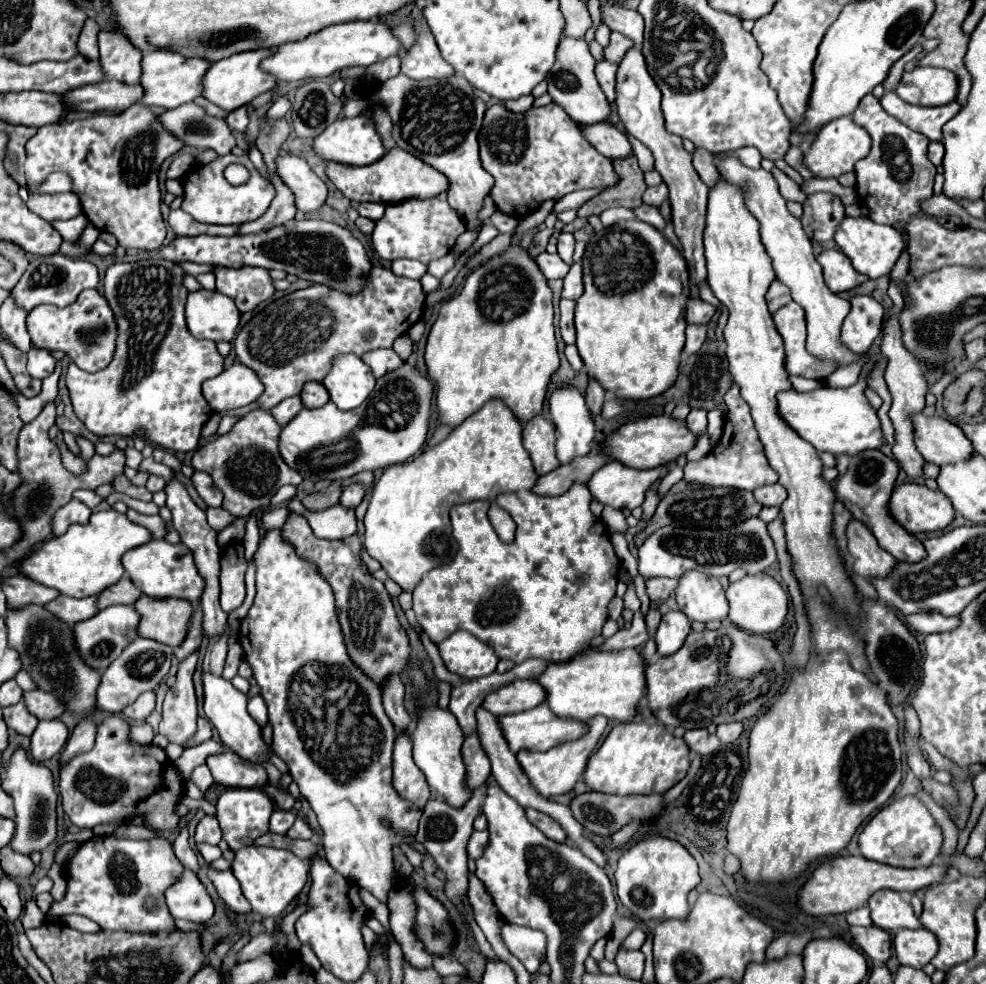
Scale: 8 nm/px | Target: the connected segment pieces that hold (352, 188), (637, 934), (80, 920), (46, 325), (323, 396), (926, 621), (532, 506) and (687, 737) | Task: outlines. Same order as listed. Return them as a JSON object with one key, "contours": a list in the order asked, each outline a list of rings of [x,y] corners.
{"contours":[[[[394,147],[380,161],[362,167],[348,167],[342,163],[326,163],[326,177],[336,185],[336,189],[350,201],[374,201],[374,203],[398,203],[410,197],[434,197],[448,189],[448,179],[436,169],[428,167],[424,161],[408,155],[406,151]]],[[[640,928],[634,929],[621,943],[620,948],[628,950],[639,950],[646,939],[646,934]]],[[[64,915],[64,917],[60,917],[60,921],[64,925],[68,925],[68,927],[72,927],[72,929],[76,929],[76,931],[82,931],[82,933],[98,933],[98,931],[102,931],[98,923],[94,923],[88,917],[80,917],[80,915]]],[[[86,289],[78,295],[78,299],[60,309],[52,305],[40,305],[34,307],[28,313],[26,319],[28,333],[32,337],[32,343],[36,347],[44,347],[50,351],[64,351],[80,369],[96,373],[108,367],[108,363],[114,359],[114,349],[116,349],[116,319],[112,309],[108,307],[108,301],[98,289]]],[[[306,383],[300,397],[302,397],[302,405],[308,407],[308,409],[322,407],[322,405],[326,405],[330,401],[328,391],[324,389],[322,383]]],[[[924,611],[924,613],[908,615],[908,617],[906,617],[906,623],[908,623],[912,629],[928,635],[928,633],[954,631],[954,629],[960,625],[960,619],[958,619],[958,617],[940,615],[938,611]]],[[[574,483],[560,497],[538,497],[532,491],[498,495],[496,505],[510,513],[516,523],[516,535],[510,543],[500,541],[496,535],[488,519],[488,503],[474,501],[454,505],[450,519],[458,553],[452,563],[428,571],[412,593],[412,609],[426,635],[434,643],[440,643],[458,627],[494,647],[500,659],[512,659],[514,663],[526,659],[548,659],[560,663],[588,649],[592,639],[602,633],[602,625],[608,619],[608,603],[616,593],[622,567],[610,543],[610,535],[606,533],[606,525],[590,513],[590,501],[592,495],[582,483]]],[[[690,729],[684,733],[684,741],[688,747],[700,755],[710,755],[720,749],[720,739],[716,735],[710,735],[706,729]]]]}

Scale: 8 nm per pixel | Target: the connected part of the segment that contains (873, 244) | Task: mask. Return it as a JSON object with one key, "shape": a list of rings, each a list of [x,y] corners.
{"shape":[[[846,217],[838,231],[836,231],[836,237],[834,241],[838,243],[840,251],[852,261],[854,269],[862,275],[868,275],[870,279],[878,279],[878,277],[884,277],[884,275],[890,275],[892,267],[896,265],[898,257],[902,255],[906,243],[904,243],[904,237],[898,229],[890,227],[890,225],[880,225],[880,223],[874,223],[866,217]]]}

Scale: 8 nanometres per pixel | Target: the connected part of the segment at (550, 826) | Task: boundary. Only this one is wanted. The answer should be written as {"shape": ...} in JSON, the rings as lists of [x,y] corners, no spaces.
{"shape":[[[526,809],[526,817],[528,817],[528,821],[530,821],[534,827],[538,827],[548,839],[560,841],[560,843],[566,841],[566,833],[562,831],[562,827],[560,827],[552,817],[548,817],[548,815],[544,815],[544,813],[536,811],[536,809]]]}

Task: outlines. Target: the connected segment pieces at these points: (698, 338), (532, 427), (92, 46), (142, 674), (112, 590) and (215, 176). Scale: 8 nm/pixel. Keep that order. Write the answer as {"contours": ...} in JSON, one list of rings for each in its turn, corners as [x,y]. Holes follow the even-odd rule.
{"contours":[[[[688,325],[686,327],[686,343],[684,343],[684,349],[682,349],[682,355],[688,357],[688,355],[694,355],[702,343],[706,339],[706,325]]],[[[542,415],[530,419],[524,425],[522,437],[524,437],[524,447],[530,453],[530,459],[538,475],[550,473],[560,465],[556,459],[556,451],[554,451],[554,443],[556,443],[554,425],[548,423]]],[[[88,19],[78,39],[78,53],[90,61],[98,61],[98,43],[96,43],[98,31],[100,31],[98,23]]],[[[136,637],[116,661],[102,673],[100,687],[98,687],[98,697],[96,697],[96,709],[100,711],[114,711],[120,713],[126,705],[134,703],[136,697],[144,691],[154,691],[158,683],[166,677],[172,661],[172,647],[162,645],[154,639],[144,639]]],[[[124,575],[118,583],[114,583],[112,587],[104,589],[104,591],[98,595],[96,607],[98,607],[98,609],[106,609],[106,607],[110,607],[110,605],[132,605],[140,595],[142,595],[140,589]]],[[[224,155],[214,159],[212,163],[200,165],[194,163],[194,167],[180,179],[182,187],[184,187],[184,199],[182,199],[182,211],[186,211],[188,215],[192,215],[196,221],[200,223],[216,223],[216,225],[234,225],[234,223],[246,223],[246,221],[254,221],[258,219],[270,205],[270,201],[274,199],[276,191],[274,185],[264,179],[258,169],[252,165],[252,161],[248,159],[248,155],[244,157],[236,157],[236,155]],[[230,163],[240,163],[250,171],[250,179],[238,187],[232,187],[226,179],[224,179],[224,169]]]]}

